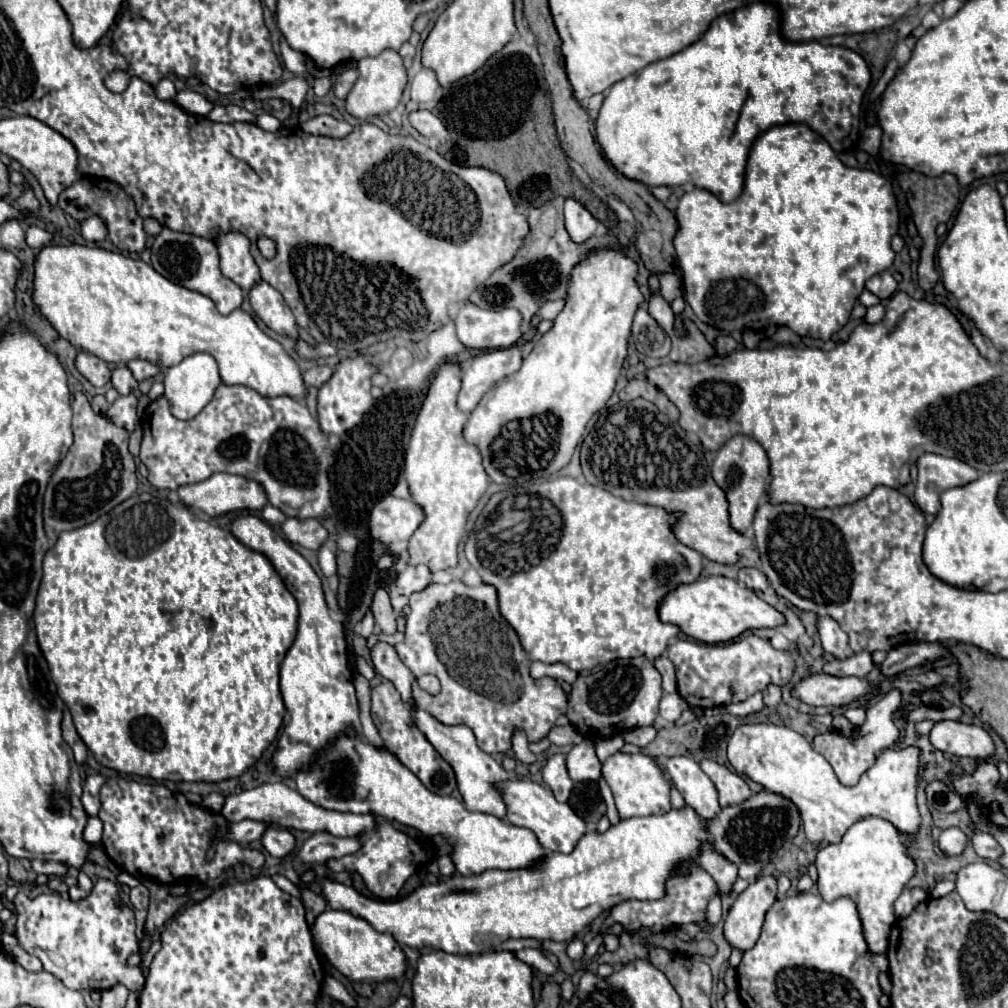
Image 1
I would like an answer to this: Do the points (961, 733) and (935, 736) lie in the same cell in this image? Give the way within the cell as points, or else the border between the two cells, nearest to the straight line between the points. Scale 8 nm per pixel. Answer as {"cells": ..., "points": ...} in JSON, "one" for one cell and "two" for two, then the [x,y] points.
{"cells":"one","points":[[948,731]]}

